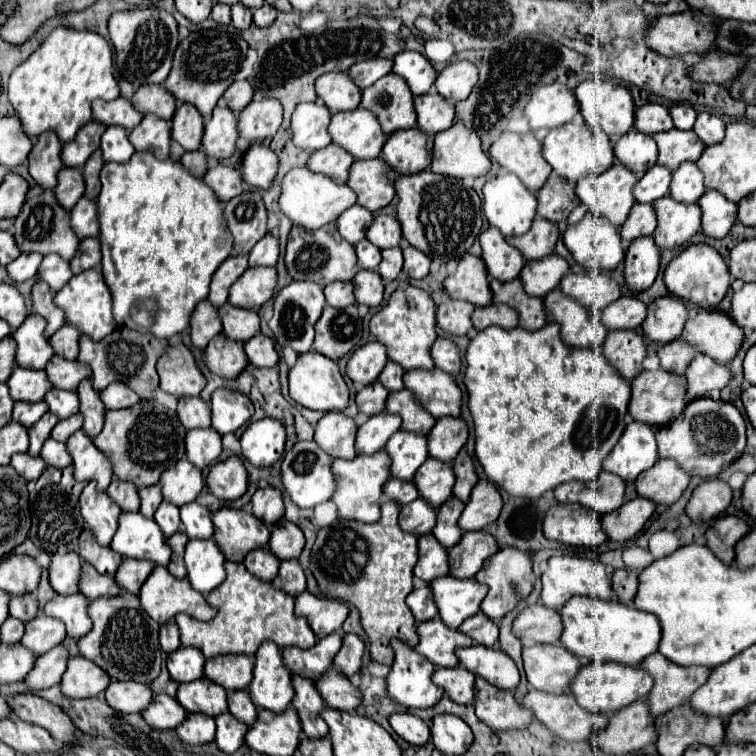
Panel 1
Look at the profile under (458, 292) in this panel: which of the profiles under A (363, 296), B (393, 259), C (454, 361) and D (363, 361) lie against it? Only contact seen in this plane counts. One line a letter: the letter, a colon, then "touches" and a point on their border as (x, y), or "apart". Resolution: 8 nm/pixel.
A: apart
B: apart
C: apart
D: apart

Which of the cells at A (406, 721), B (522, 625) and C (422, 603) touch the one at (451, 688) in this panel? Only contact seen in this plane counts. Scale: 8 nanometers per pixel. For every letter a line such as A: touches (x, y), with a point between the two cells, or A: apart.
A: apart
B: apart
C: apart

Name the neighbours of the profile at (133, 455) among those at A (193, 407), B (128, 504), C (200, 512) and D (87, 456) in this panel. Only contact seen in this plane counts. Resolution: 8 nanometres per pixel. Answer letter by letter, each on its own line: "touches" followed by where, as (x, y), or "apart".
A: touches (180, 421)
B: touches (127, 480)
C: apart
D: touches (105, 454)

